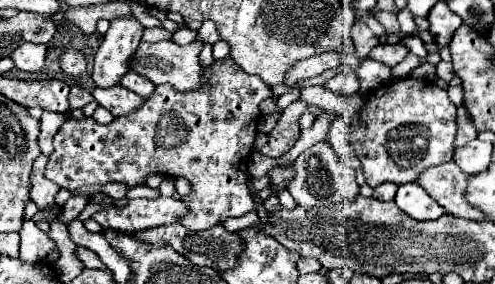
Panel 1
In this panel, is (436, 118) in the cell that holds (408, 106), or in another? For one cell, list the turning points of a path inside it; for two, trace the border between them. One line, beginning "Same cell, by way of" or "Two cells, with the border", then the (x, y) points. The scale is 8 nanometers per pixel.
Same cell, by way of (425, 119)

